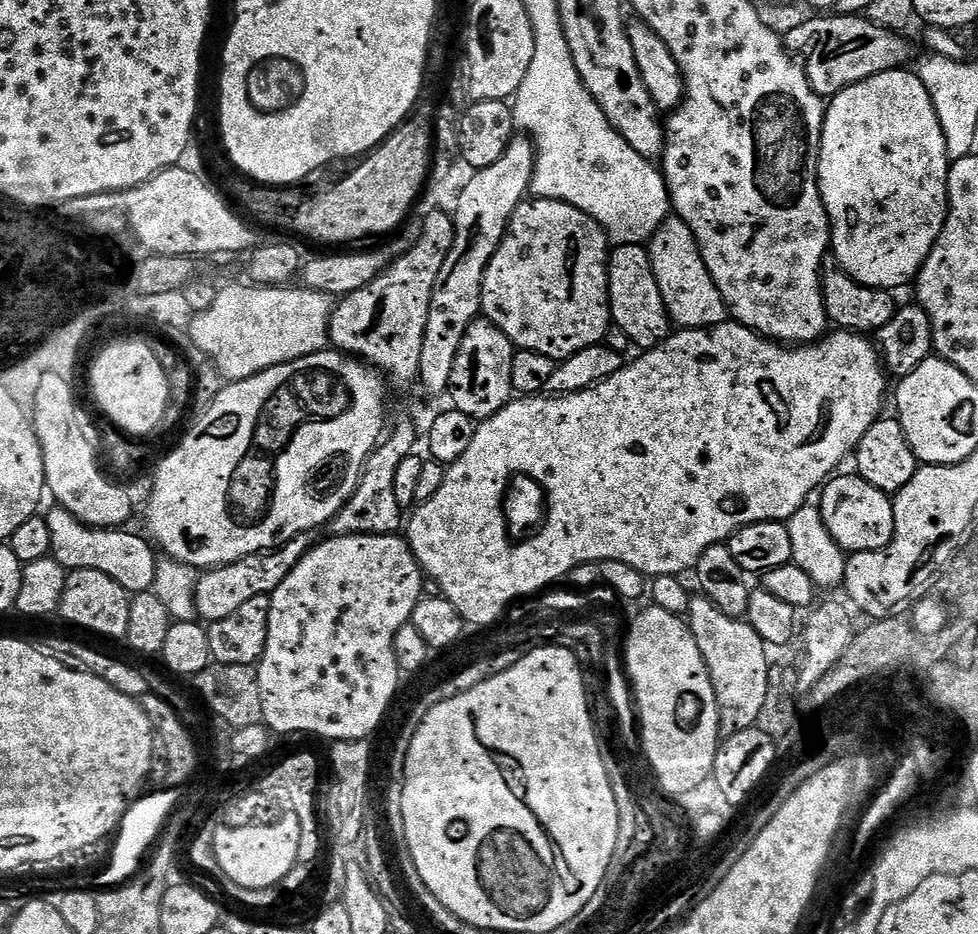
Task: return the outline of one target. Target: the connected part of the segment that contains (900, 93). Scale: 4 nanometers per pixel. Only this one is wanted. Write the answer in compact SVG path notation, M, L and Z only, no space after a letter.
M891 68L885 72L874 74L857 84L846 86L837 96L827 101L824 110L824 125L820 139L820 161L816 164L816 180L820 183L820 197L828 215L830 225L830 252L835 263L844 269L844 273L858 283L871 288L897 290L903 284L911 285L920 275L920 267L926 262L936 240L942 234L942 226L948 217L948 170L950 157L946 150L946 138L942 134L942 126L938 122L938 114L934 110L934 102L930 102L930 94L926 94L926 86L922 86L919 75L915 71L908 72L904 68Z

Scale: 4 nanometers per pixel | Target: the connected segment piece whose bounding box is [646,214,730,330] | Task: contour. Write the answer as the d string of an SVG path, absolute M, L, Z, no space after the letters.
M675 214L669 215L646 247L658 290L666 302L668 319L677 329L709 329L729 319L728 307L724 304L714 278L710 278L710 270L706 270L706 262L702 262L700 247L686 222L682 222Z

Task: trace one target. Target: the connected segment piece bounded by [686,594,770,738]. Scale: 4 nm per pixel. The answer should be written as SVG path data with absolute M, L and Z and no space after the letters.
M700 594L689 603L686 623L702 650L702 658L710 670L714 694L718 702L721 737L755 728L758 714L765 704L770 687L768 681L768 652L763 638L748 624L747 619L727 616Z

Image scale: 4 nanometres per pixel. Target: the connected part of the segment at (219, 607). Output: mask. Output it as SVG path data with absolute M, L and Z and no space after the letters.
M308 534L296 536L293 540L287 540L285 544L280 545L278 550L261 552L259 556L247 556L221 568L207 569L196 581L197 617L204 622L230 618L230 614L234 614L234 610L239 610L244 603L250 602L250 598L271 597L273 590L282 586L286 574L290 574L292 567L312 547L314 540L310 536Z

